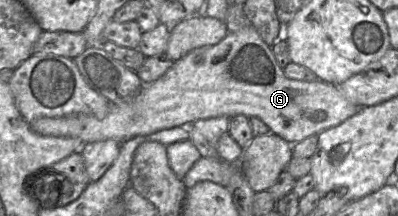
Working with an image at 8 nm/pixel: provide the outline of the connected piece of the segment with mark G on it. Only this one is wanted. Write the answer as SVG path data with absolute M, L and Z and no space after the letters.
M249 24L236 32L228 32L217 44L196 48L174 61L170 69L157 81L143 84L131 99L111 105L109 112L102 119L88 114L76 114L59 118L39 118L29 124L34 132L43 136L77 138L84 144L108 139L122 143L136 136L150 135L198 120L244 115L248 118L260 118L269 127L271 133L288 143L296 144L307 137L321 134L327 129L340 125L357 114L360 108L363 107L357 107L349 102L336 85L320 80L306 82L287 78L278 65L271 47Z

